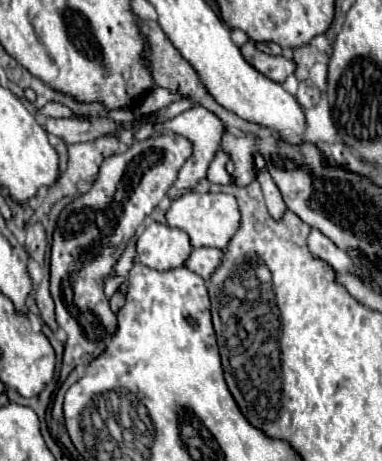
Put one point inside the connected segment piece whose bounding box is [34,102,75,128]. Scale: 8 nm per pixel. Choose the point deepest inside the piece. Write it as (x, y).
(53, 109)

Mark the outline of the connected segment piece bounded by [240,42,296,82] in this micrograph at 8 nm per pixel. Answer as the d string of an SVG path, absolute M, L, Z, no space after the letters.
M246 42L242 48L242 56L248 64L252 64L258 72L268 76L274 82L284 82L290 74L296 72L296 62L288 60L284 56L270 56L260 50L256 50L254 42Z

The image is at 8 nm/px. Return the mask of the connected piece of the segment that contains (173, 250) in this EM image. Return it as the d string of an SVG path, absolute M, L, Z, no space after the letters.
M148 224L138 236L138 258L148 268L160 272L174 270L186 264L190 258L190 238L184 230L170 228L166 224Z

